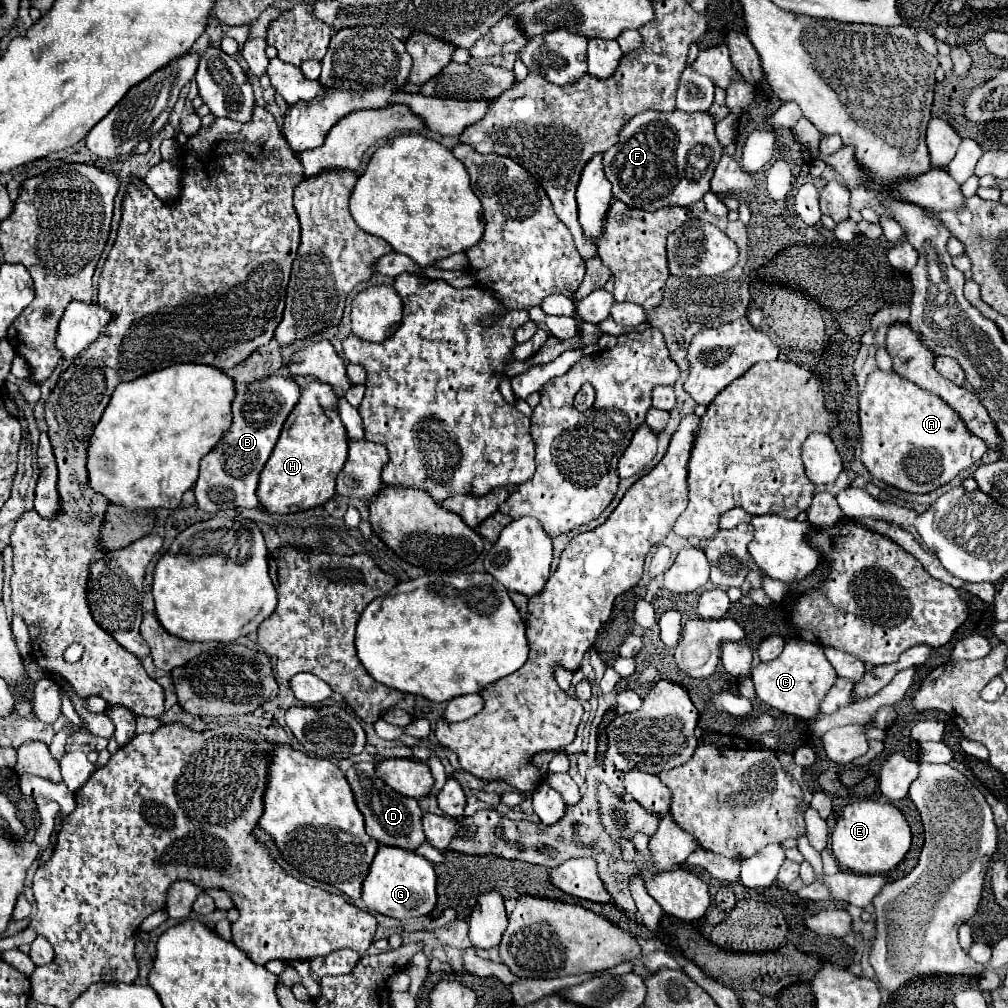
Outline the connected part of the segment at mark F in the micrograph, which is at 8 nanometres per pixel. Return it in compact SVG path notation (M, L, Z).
M644 111L622 127L620 139L604 153L604 171L612 183L612 193L630 207L656 211L666 205L690 207L710 191L710 179L722 157L722 143L714 131L716 119L710 113L680 113L680 111Z

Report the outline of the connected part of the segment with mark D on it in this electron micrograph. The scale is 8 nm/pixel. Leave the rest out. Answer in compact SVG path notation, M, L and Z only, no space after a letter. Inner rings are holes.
M358 763L358 765L352 765L348 771L346 771L346 779L350 783L350 789L354 793L354 799L356 799L356 805L360 809L360 813L364 815L364 821L366 821L366 833L380 841L382 845L392 845L392 847L402 847L402 849L408 849L408 851L414 851L418 845L422 845L426 841L424 837L424 831L422 831L422 825L420 825L420 817L422 817L422 811L416 803L416 799L410 799L410 797L404 797L400 793L396 793L392 787L388 787L384 783L382 777L378 777L376 773L376 765L372 763Z

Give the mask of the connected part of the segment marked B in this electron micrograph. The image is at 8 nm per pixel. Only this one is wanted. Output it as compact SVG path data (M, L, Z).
M268 377L254 381L248 387L248 393L238 393L232 401L232 425L222 435L218 445L200 461L200 477L194 485L196 503L206 513L216 513L222 509L240 509L258 505L258 477L268 461L280 429L296 405L300 389L292 379Z

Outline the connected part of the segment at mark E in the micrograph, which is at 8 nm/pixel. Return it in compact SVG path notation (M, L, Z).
M858 799L844 807L842 817L838 819L832 831L830 847L842 869L850 869L854 873L864 875L876 875L896 867L908 853L910 841L912 835L908 821L898 807L872 799Z

